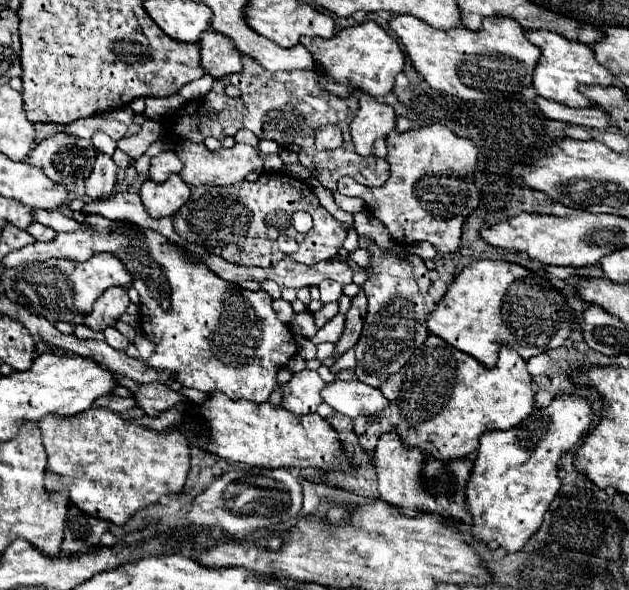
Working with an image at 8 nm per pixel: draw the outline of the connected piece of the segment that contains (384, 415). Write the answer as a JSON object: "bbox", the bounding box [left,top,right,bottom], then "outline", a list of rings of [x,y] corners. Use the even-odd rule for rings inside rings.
{"bbox":[361,336,535,460],"outline":[[[429,336],[423,346],[413,352],[407,360],[407,366],[397,374],[389,376],[389,380],[381,386],[381,392],[389,398],[389,406],[377,414],[377,418],[367,426],[367,432],[361,436],[361,446],[373,456],[377,438],[385,432],[399,434],[407,446],[419,446],[423,452],[435,456],[437,460],[453,460],[465,458],[479,448],[479,438],[489,430],[509,430],[517,426],[523,418],[527,418],[535,410],[535,382],[527,372],[527,362],[517,356],[511,348],[499,350],[499,360],[495,368],[485,368],[473,356],[453,348],[439,336]]]}

